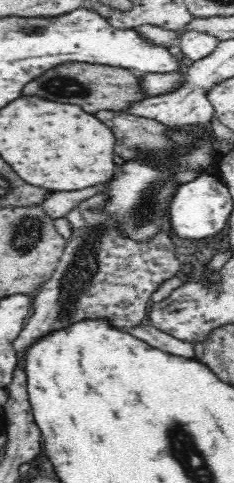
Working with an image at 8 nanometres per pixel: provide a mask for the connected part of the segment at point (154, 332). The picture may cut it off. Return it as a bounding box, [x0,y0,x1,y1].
[123,325,199,359]

